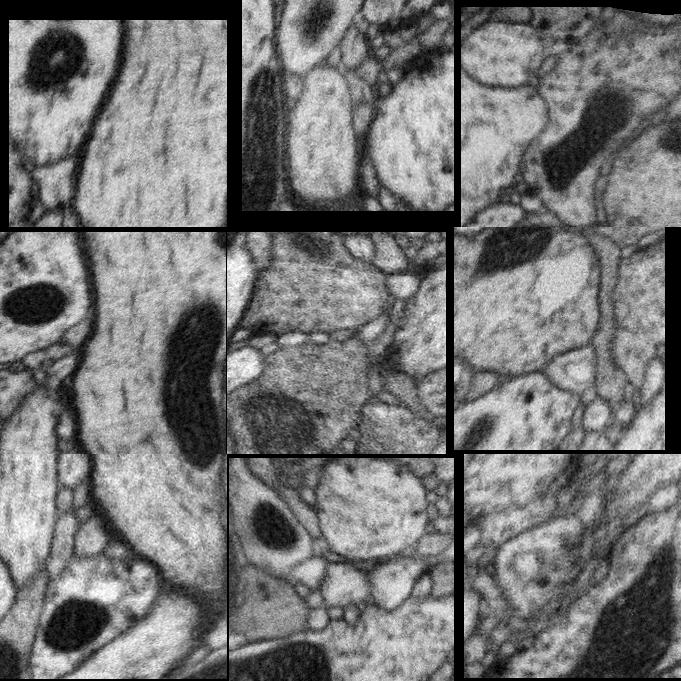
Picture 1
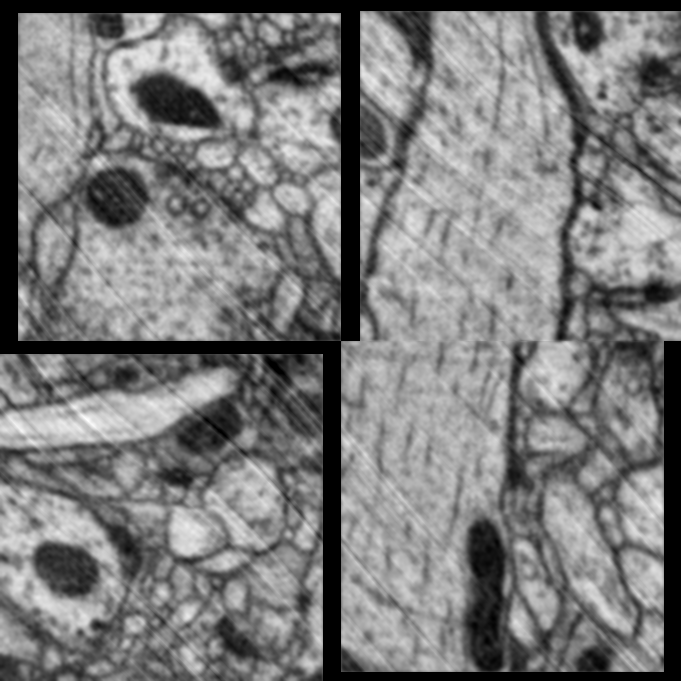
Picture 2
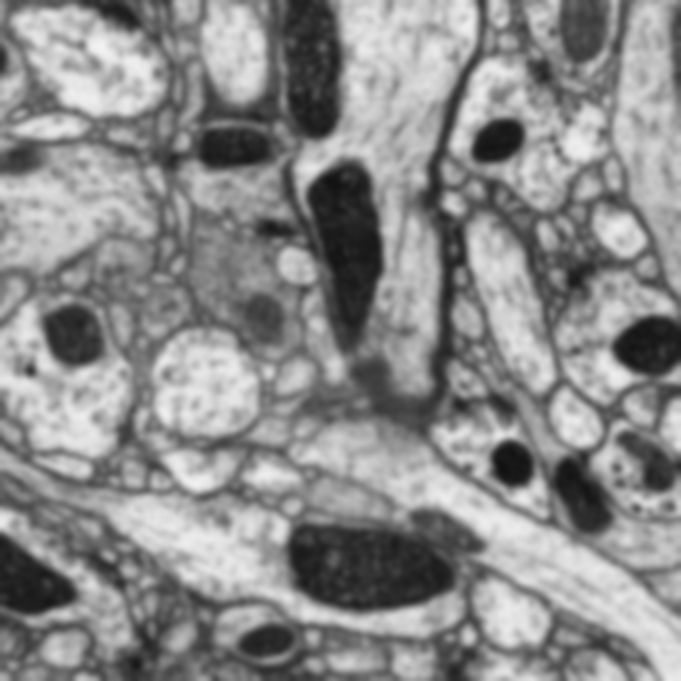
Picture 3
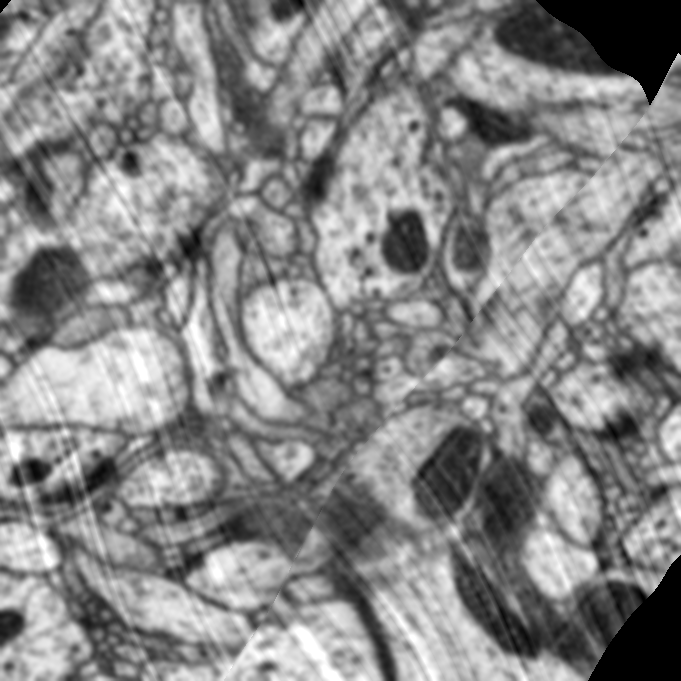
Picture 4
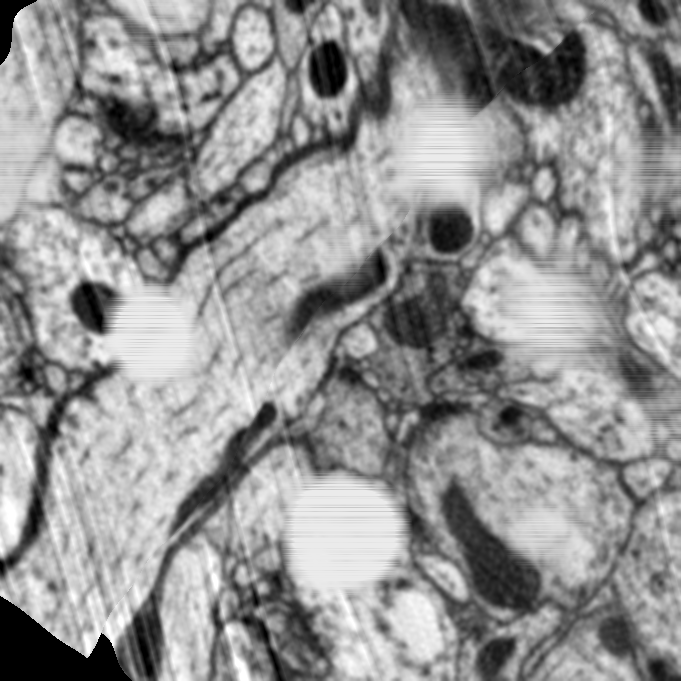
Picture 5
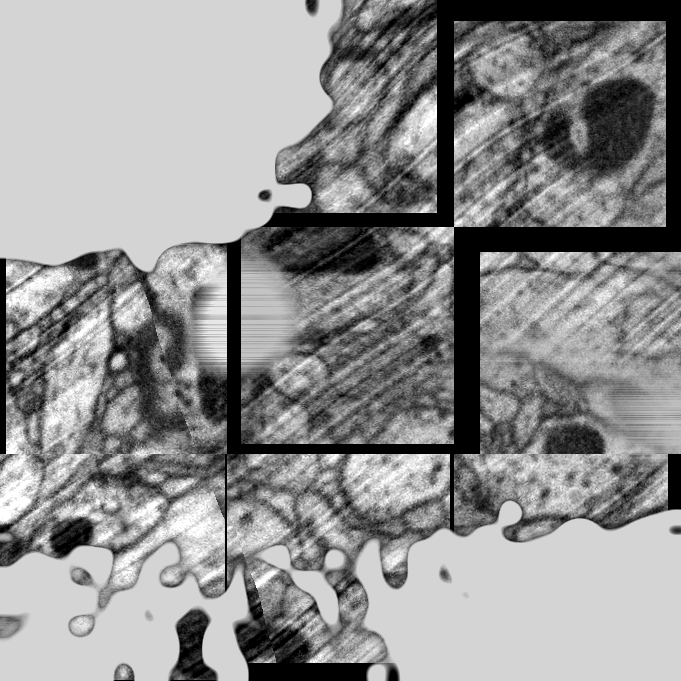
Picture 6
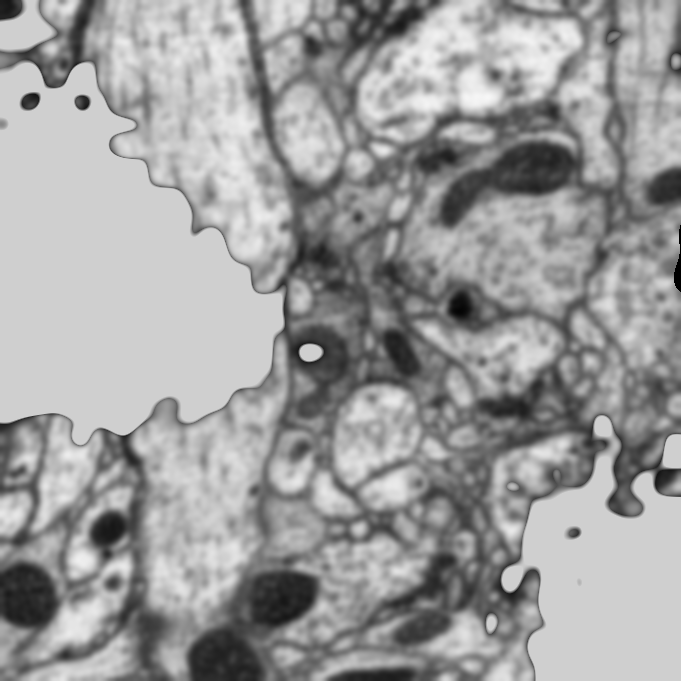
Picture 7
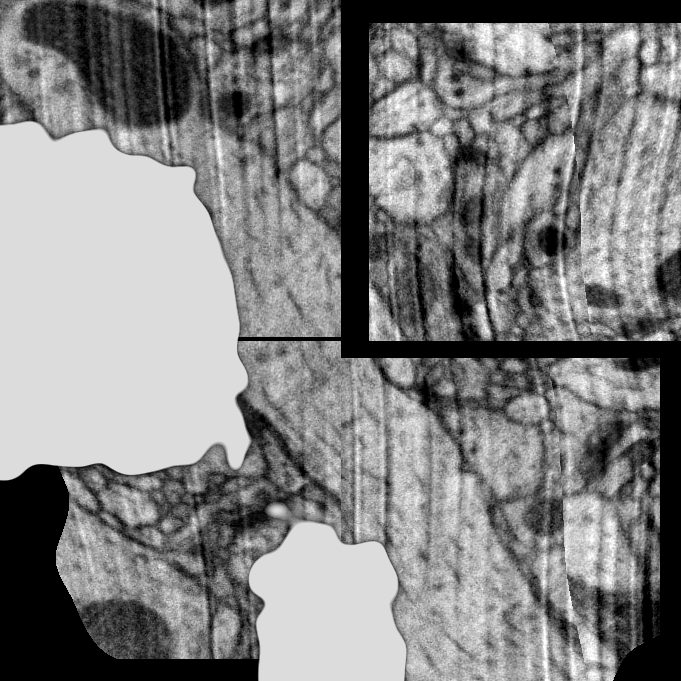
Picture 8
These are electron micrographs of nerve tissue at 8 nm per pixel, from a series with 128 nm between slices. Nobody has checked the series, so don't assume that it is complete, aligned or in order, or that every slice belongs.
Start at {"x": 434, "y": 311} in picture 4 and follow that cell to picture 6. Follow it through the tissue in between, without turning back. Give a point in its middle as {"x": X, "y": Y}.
{"x": 529, "y": 413}

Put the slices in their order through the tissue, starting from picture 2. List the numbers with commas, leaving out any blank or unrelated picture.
2, 8, 7, 5, 1, 3, 6, 4

